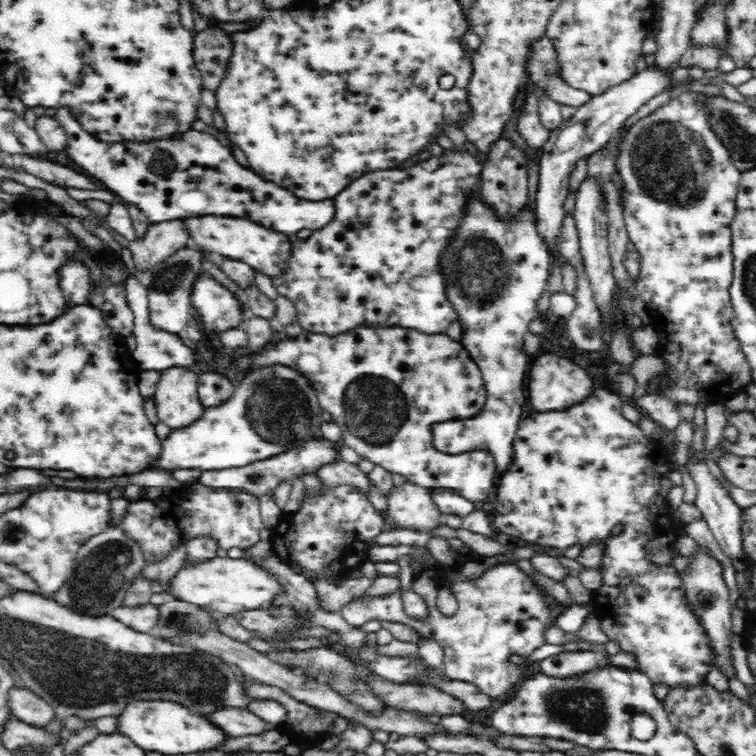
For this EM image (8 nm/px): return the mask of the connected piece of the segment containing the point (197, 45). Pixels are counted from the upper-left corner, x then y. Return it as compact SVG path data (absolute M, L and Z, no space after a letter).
M212 24L196 32L192 44L192 58L201 72L202 86L215 91L223 79L225 64L231 55L229 35Z

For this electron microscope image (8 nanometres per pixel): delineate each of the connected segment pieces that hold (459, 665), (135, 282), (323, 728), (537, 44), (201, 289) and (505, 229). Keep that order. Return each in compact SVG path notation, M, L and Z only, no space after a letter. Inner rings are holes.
M456 553L452 566L425 566L419 575L414 574L413 590L428 607L426 618L422 620L409 616L398 597L377 602L362 596L358 601L348 604L341 615L348 625L356 628L370 620L387 620L406 625L416 631L421 639L431 639L442 646L443 673L448 678L473 684L493 698L508 695L525 673L535 670L532 663L516 666L509 658L512 654L527 657L546 643L544 632L549 628L550 611L553 610L551 600L544 588L538 587L529 575L510 562L492 564L476 578L456 578L466 562L468 558ZM442 588L451 590L458 601L458 611L452 617L442 615L437 608L437 595Z
M127 265L130 273L123 283L123 291L125 292L128 306L133 312L133 334L136 340L136 349L132 354L132 359L136 361L141 370L161 371L172 365L187 365L196 368L199 362L196 361L195 354L188 346L178 338L176 333L168 333L162 330L156 330L149 325L147 288L140 283L140 279L134 273L129 265Z
M250 681L248 686L246 686L246 694L252 699L278 701L284 707L284 710L286 710L286 716L283 723L273 726L273 728L276 728L280 734L286 735L290 739L290 744L300 746L302 750L312 749L331 736L329 734L330 728L334 726L334 720L339 716L335 712L325 711L296 700L296 698L290 696L290 694L278 686L260 683L259 681Z
M546 32L529 44L523 65L527 78L556 102L577 107L592 97L590 93L564 81L556 43L552 43Z
M204 271L194 277L190 298L207 333L240 327L244 321L241 306L235 296Z
M471 192L465 199L460 218L453 228L444 250L440 253L437 265L443 276L444 296L456 311L457 321L462 326L462 346L472 360L479 366L487 393L481 411L472 418L461 421L444 422L432 428L433 444L447 453L459 453L470 449L482 448L492 451L496 461L497 476L511 461L512 440L515 439L518 423L526 397L526 372L529 366L528 354L524 350L524 334L534 318L540 316L538 300L547 286L552 258L537 233L534 225L534 210L528 202L510 216L500 216L496 208L477 192Z

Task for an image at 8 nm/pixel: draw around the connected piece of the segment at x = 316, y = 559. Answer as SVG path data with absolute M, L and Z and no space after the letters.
M322 482L320 488L314 488L314 490L308 490L305 487L300 508L291 514L284 513L281 521L271 531L273 552L292 567L294 565L300 567L300 571L303 571L313 584L320 580L339 580L346 577L350 571L358 569L369 560L370 550L376 546L376 536L393 527L388 516L376 510L367 495L368 493L362 487L352 483L330 485Z

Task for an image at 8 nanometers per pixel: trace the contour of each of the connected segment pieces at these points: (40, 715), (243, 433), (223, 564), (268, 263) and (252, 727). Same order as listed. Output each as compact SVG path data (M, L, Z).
M14 686L7 690L7 707L12 717L38 728L43 728L54 718L53 710L45 699L24 687Z
M274 365L274 366L264 366L254 368L251 373L246 375L246 378L242 380L242 384L238 385L238 388L234 389L232 396L229 400L222 402L222 404L217 405L216 407L204 408L202 414L189 425L184 425L183 427L171 428L172 432L161 441L161 449L159 453L149 460L150 466L148 469L152 470L180 470L180 469L198 469L201 471L211 471L211 470L222 470L230 467L241 467L246 466L247 464L261 461L275 454L280 454L284 450L290 450L291 448L298 448L302 444L307 443L315 438L315 432L319 428L321 423L321 412L322 408L319 406L318 398L313 388L310 386L307 378L304 378L300 373L288 368L286 366Z
M218 555L201 561L184 559L182 566L167 580L165 590L172 599L193 602L226 616L271 605L283 592L281 584L252 561Z
M207 214L185 216L181 221L189 234L190 241L216 257L246 262L256 271L269 277L279 275L288 264L292 249L287 235L264 228L246 217Z
M222 704L209 713L205 719L215 724L226 737L238 738L238 736L252 736L252 734L264 734L268 723L247 708L228 706Z

